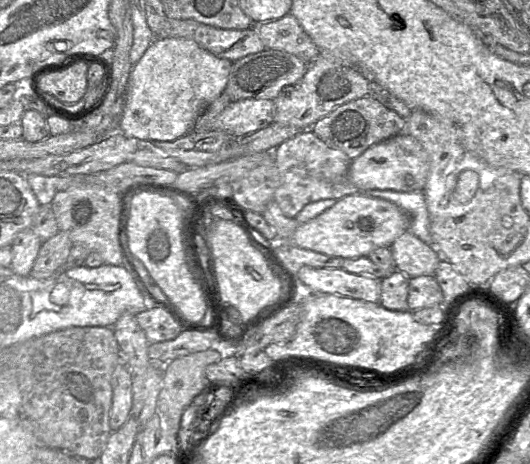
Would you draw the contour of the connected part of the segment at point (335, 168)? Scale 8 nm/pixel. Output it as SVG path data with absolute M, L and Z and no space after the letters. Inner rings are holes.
M310 129L302 130L274 150L274 163L281 175L281 185L276 189L273 200L286 217L295 218L309 203L324 199L339 200L359 193L348 178L351 161L341 150L327 146Z

